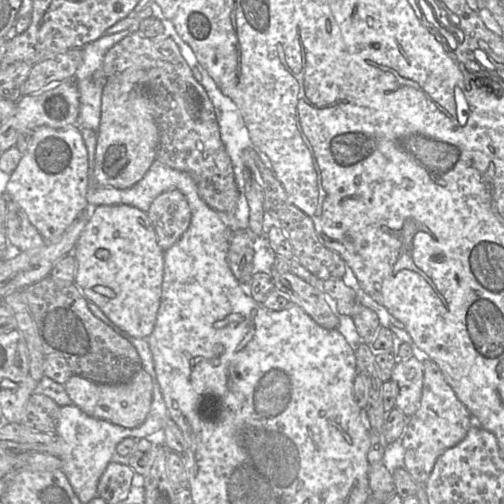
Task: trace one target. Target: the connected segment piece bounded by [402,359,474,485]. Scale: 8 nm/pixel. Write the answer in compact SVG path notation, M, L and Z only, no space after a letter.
M431 359L423 362L423 391L420 406L406 422L402 435L404 468L418 485L425 485L438 458L460 443L474 423L466 407L446 382L438 365Z

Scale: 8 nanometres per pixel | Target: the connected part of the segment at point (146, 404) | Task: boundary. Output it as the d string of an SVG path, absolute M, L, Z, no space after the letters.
M143 369L125 383L100 384L72 375L64 386L72 404L79 407L87 415L107 420L125 428L140 426L145 421L152 403L152 380Z

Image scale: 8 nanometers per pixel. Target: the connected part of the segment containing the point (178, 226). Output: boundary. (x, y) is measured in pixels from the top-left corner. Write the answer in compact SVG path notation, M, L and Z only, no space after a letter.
M177 189L158 195L146 213L164 252L187 231L192 217L185 195Z

